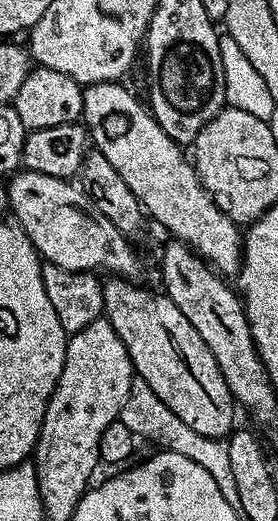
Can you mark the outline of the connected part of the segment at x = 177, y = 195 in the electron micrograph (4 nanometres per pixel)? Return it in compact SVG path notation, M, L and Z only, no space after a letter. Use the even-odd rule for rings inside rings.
M120 81L89 83L84 87L83 126L91 146L114 165L122 181L130 185L130 193L169 231L173 240L187 243L201 259L217 272L239 272L242 262L242 231L230 217L218 209L200 184L196 168L183 155L181 144L175 143L158 125L151 110L144 107L124 88Z

